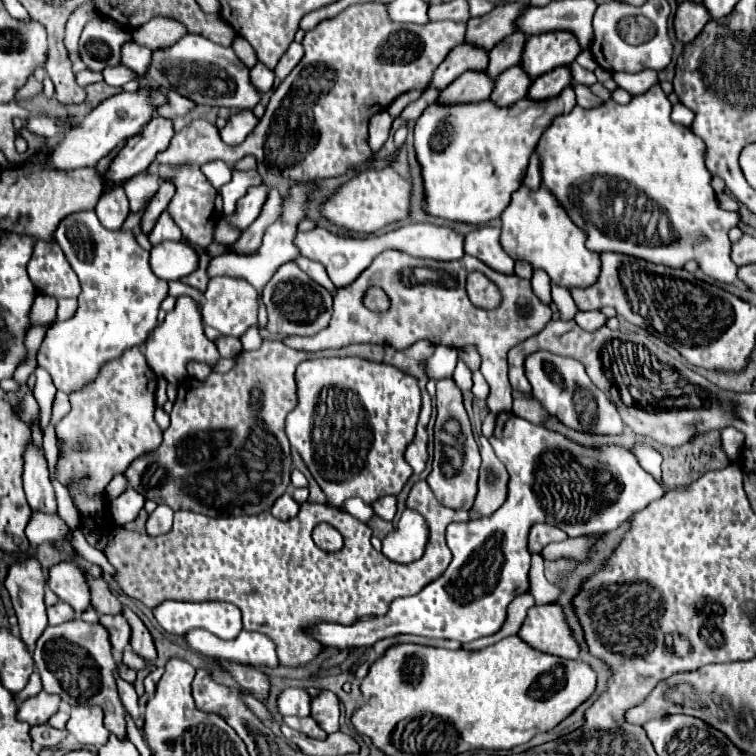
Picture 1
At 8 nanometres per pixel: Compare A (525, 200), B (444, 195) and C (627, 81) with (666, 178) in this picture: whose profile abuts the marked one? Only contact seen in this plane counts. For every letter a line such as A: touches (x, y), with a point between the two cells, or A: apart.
A: touches (571, 219)
B: touches (552, 122)
C: touches (646, 90)

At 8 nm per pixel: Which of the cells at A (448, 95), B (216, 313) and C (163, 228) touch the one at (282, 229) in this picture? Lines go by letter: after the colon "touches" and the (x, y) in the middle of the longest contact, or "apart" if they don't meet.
A: apart
B: touches (245, 280)
C: apart

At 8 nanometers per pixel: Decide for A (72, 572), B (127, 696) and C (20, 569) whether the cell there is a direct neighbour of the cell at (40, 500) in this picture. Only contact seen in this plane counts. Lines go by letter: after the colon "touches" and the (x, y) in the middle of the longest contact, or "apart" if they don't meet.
A: apart
B: apart
C: apart

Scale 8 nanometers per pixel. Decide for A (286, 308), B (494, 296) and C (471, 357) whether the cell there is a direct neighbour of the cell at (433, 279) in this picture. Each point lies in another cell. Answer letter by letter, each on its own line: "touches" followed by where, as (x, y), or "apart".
A: touches (308, 335)
B: touches (491, 282)
C: touches (477, 352)

